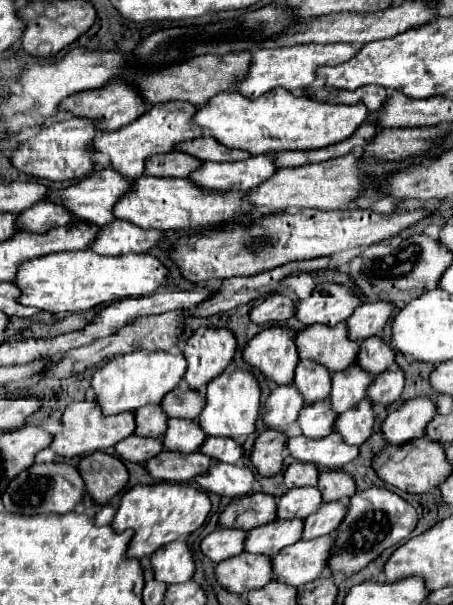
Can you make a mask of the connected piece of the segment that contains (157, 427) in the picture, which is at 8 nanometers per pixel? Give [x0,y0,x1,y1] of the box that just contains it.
[135,405,167,437]

